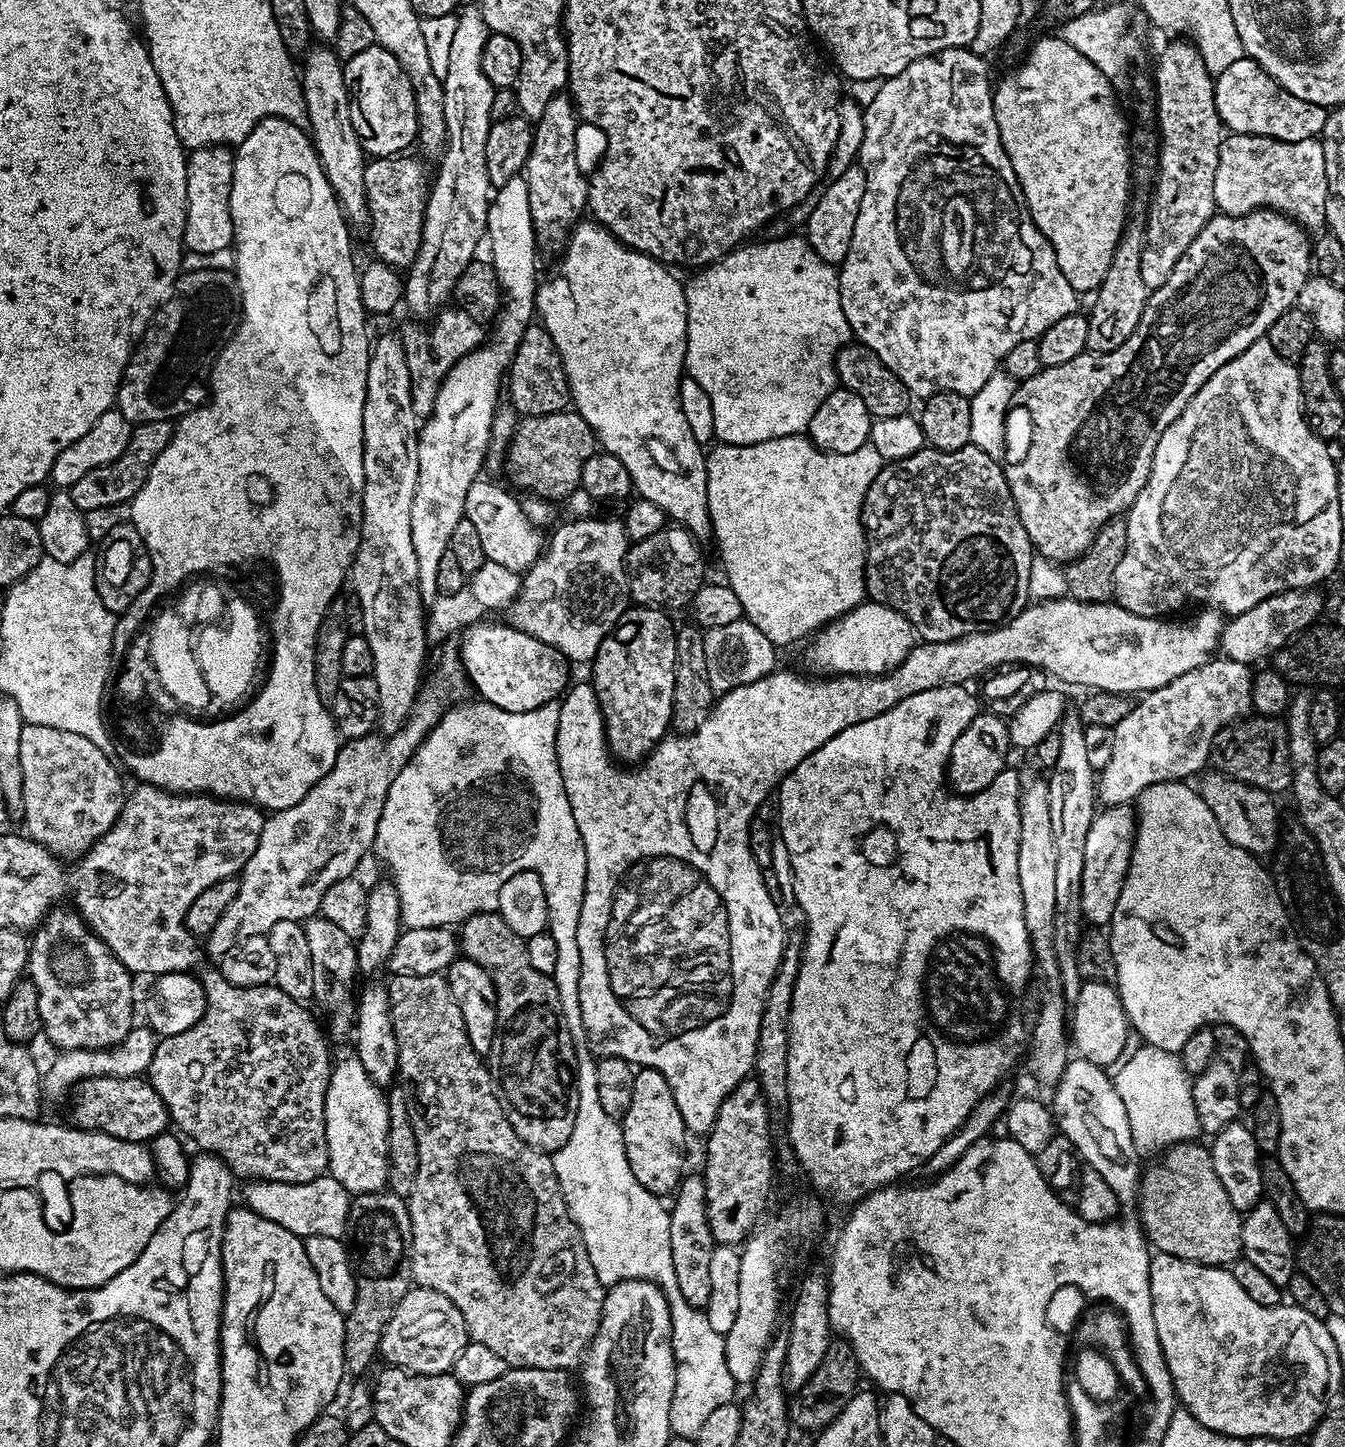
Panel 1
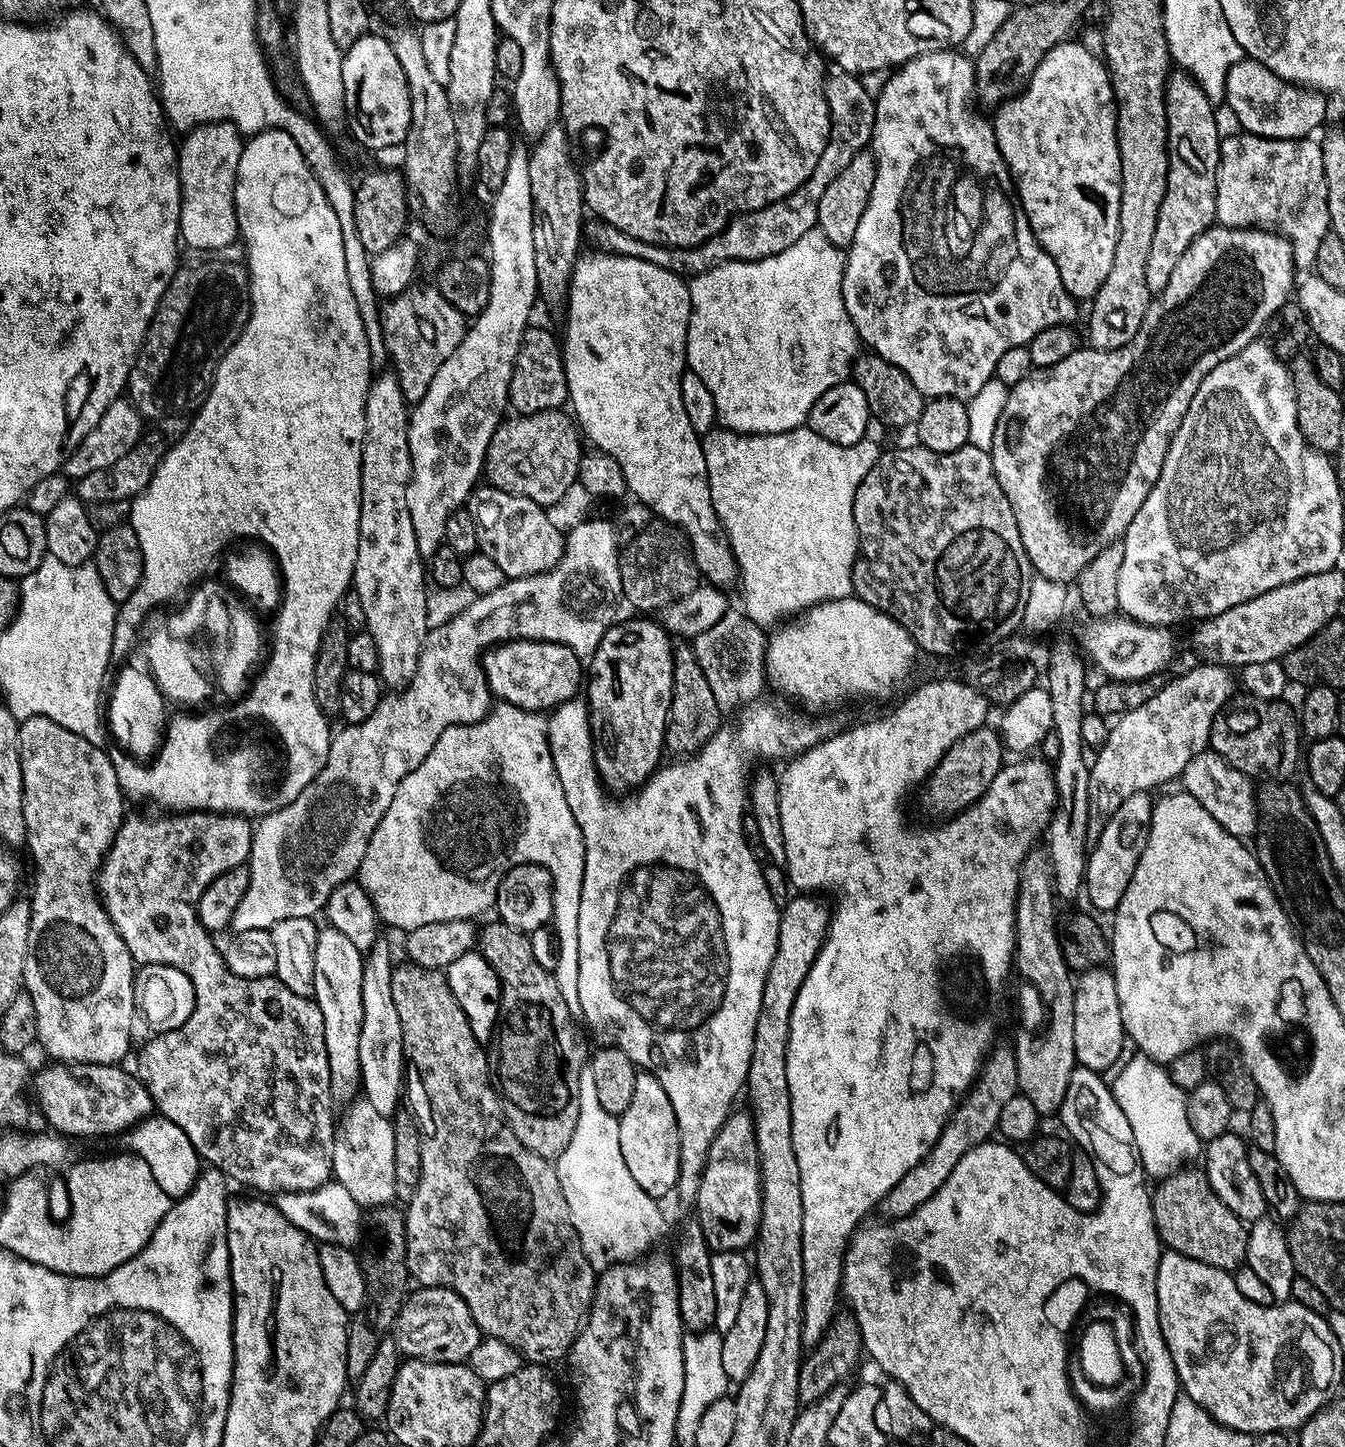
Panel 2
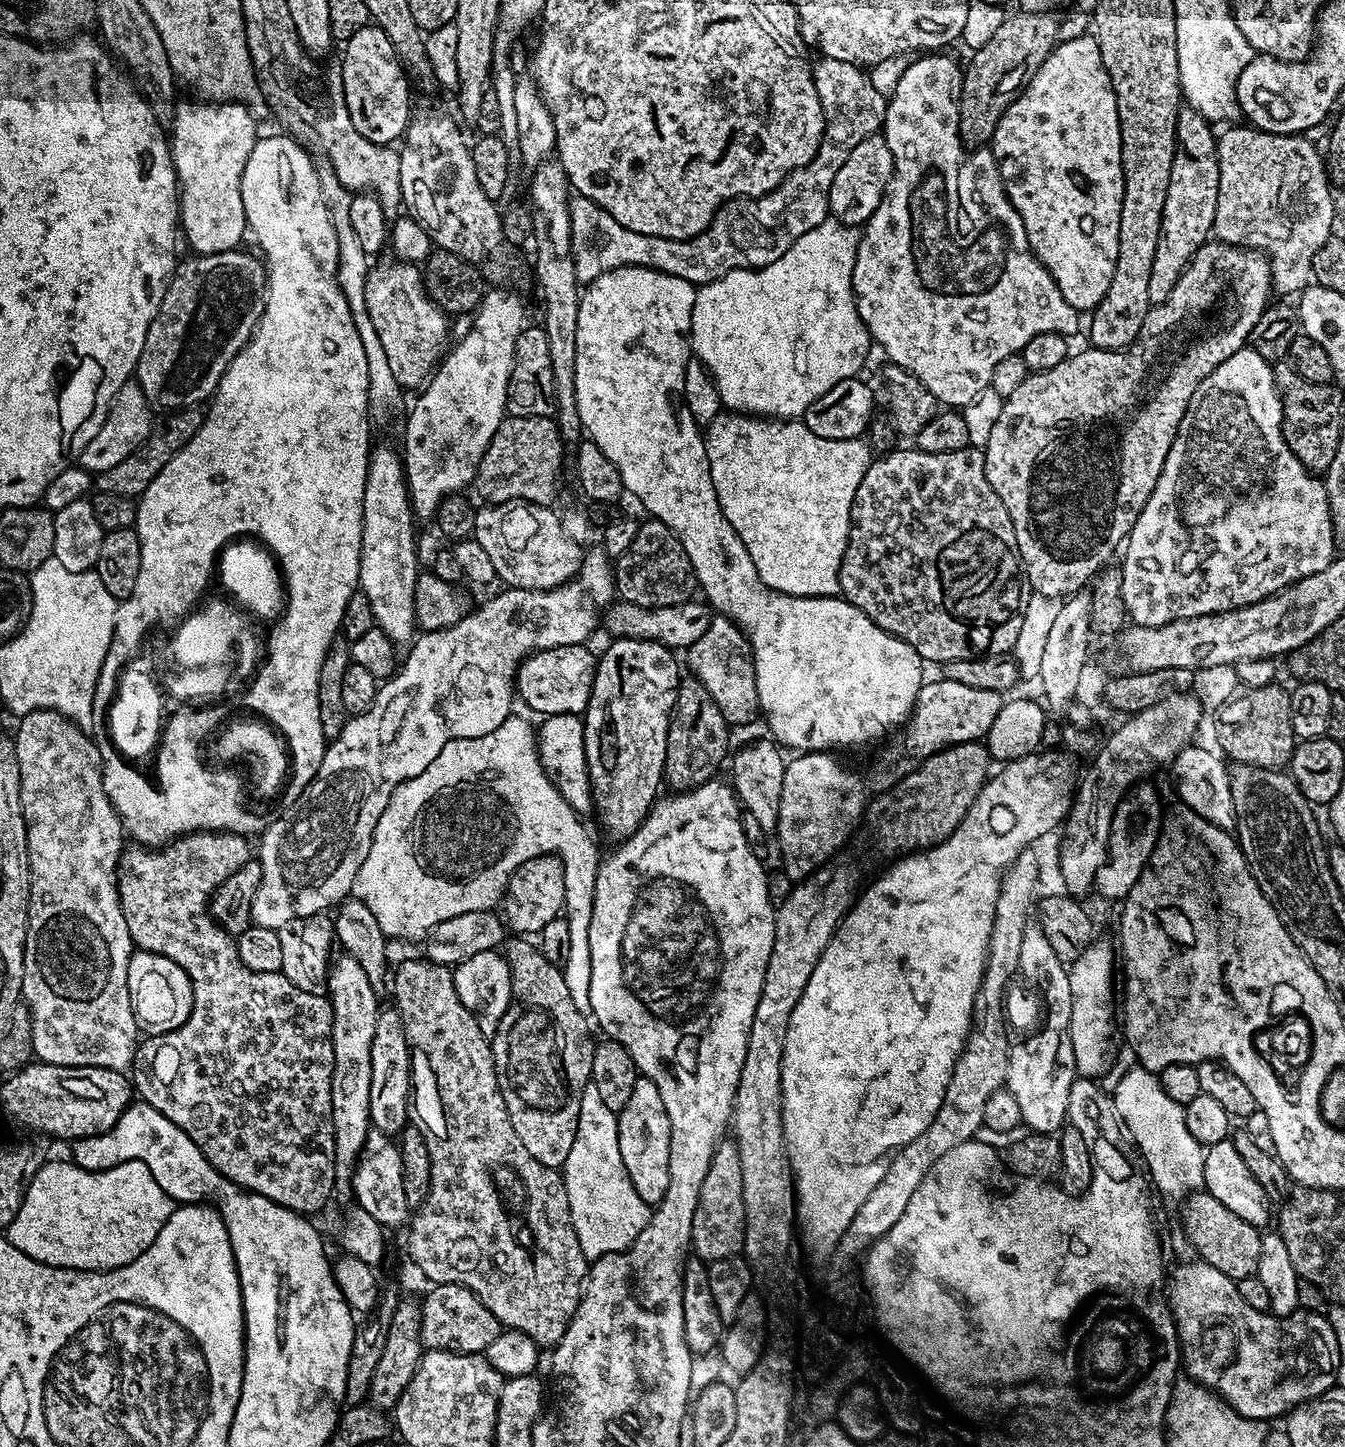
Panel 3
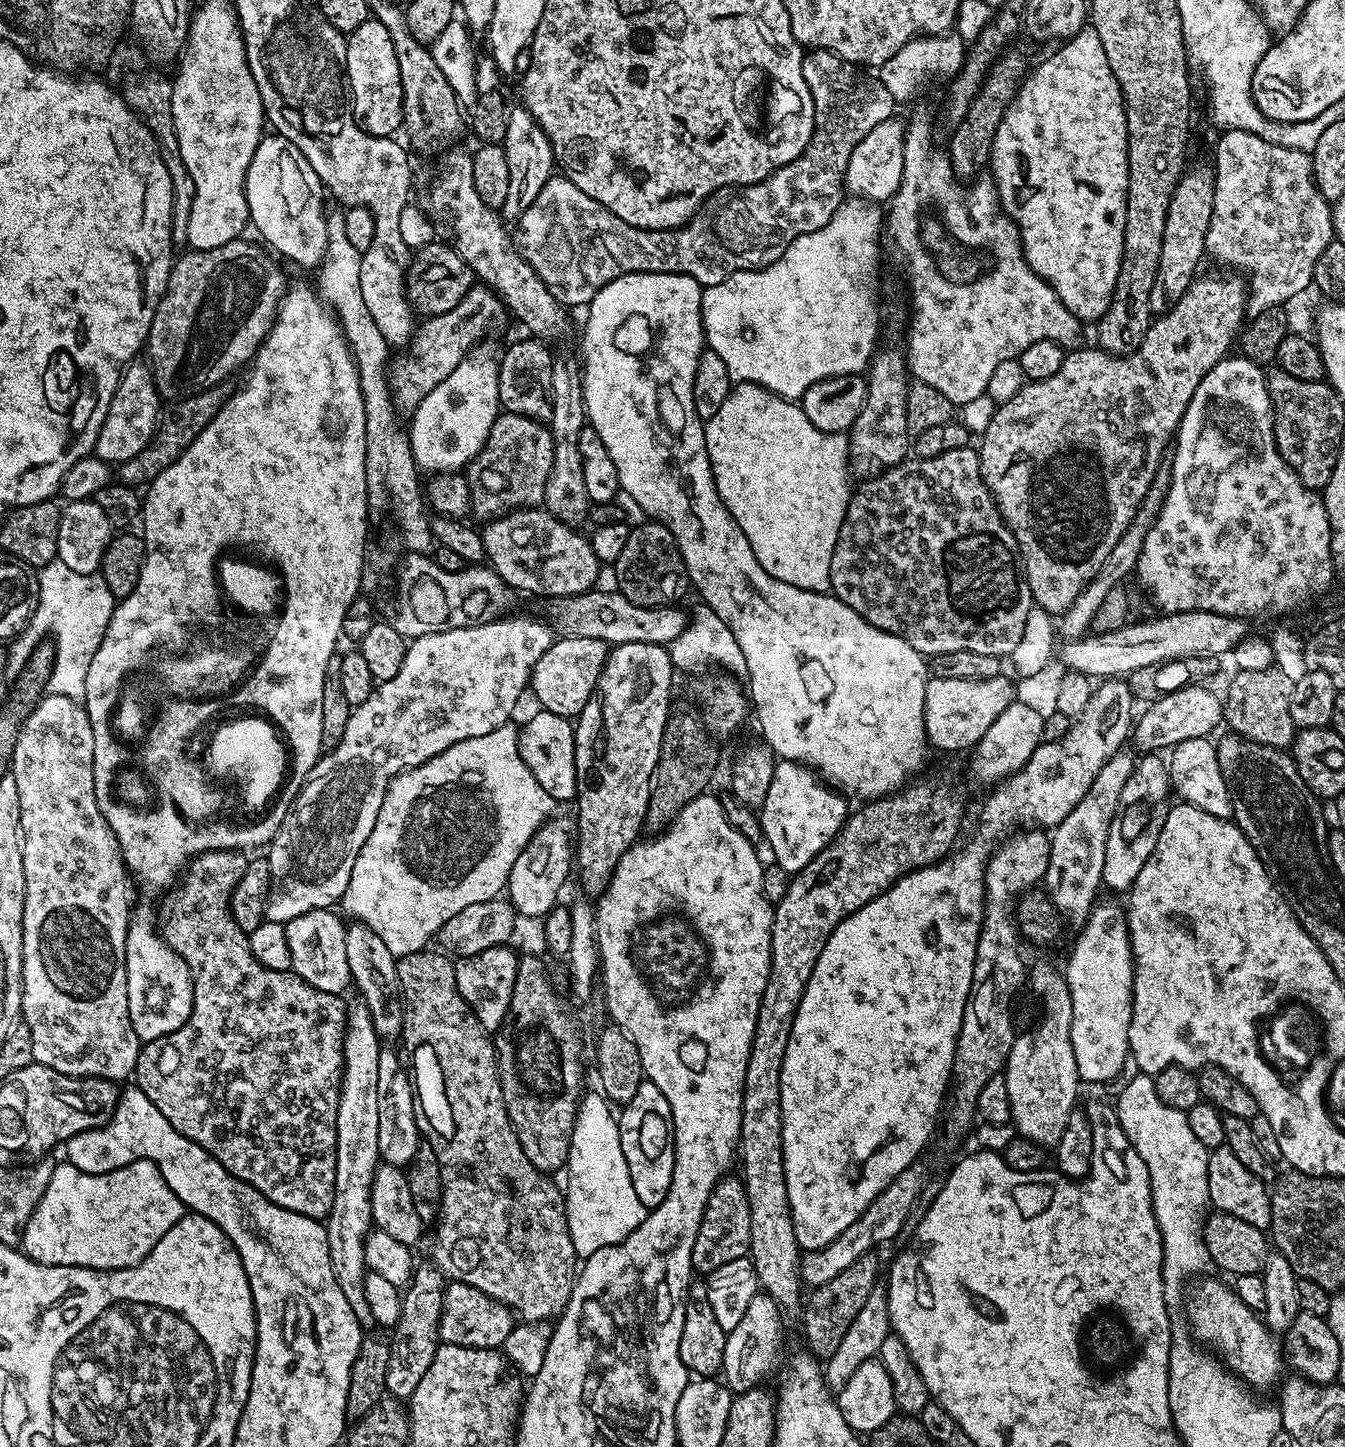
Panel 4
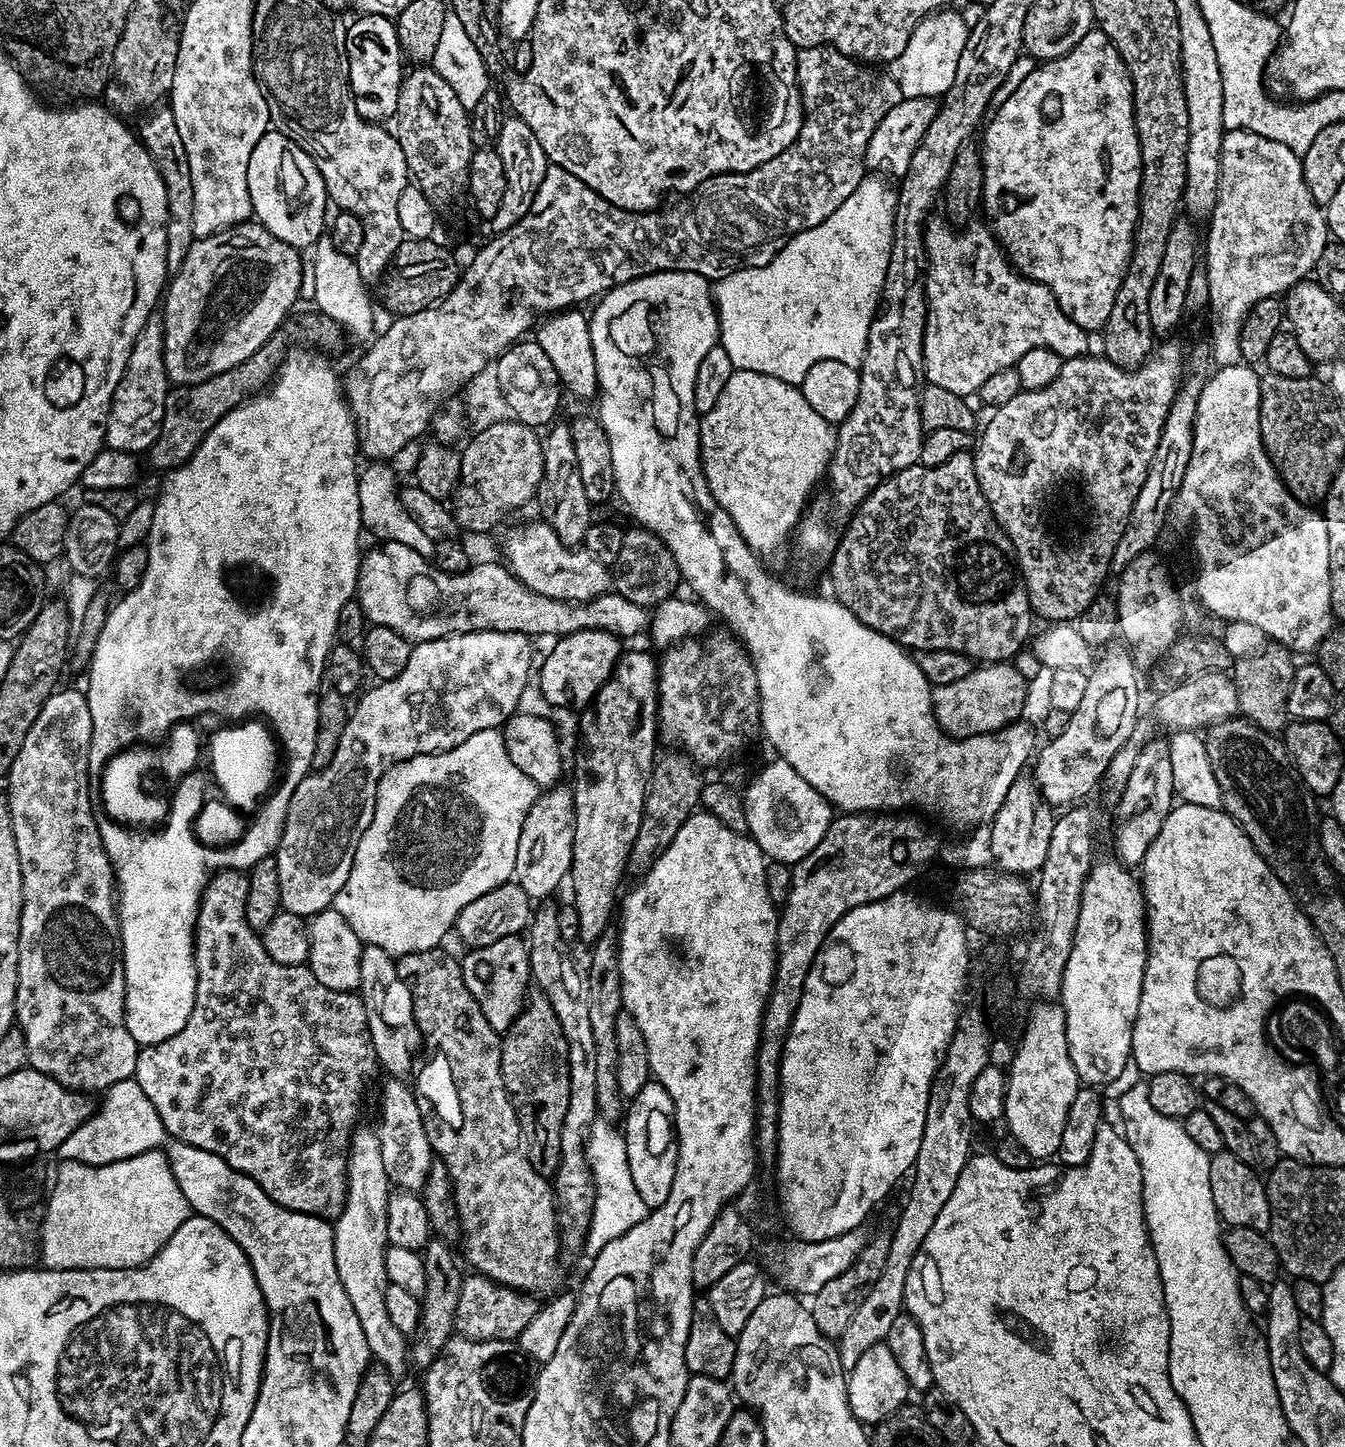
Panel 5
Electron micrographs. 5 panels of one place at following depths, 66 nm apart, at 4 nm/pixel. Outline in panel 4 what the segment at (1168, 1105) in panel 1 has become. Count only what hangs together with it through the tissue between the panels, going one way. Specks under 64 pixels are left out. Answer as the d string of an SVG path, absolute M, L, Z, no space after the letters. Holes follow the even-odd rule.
M1148 1074L1136 1076L1120 1096L1115 1097L1114 1107L1118 1122L1130 1138L1134 1150L1146 1162L1152 1187L1152 1209L1162 1234L1164 1255L1164 1296L1169 1309L1181 1307L1186 1292L1184 1280L1191 1281L1210 1268L1208 1251L1204 1245L1204 1222L1210 1208L1208 1199L1209 1149L1198 1142L1190 1131L1188 1114L1166 1106L1158 1098L1155 1079ZM1205 1211L1205 1212L1204 1212ZM1202 1272L1202 1273L1199 1273ZM1191 1276L1194 1276L1191 1278Z

